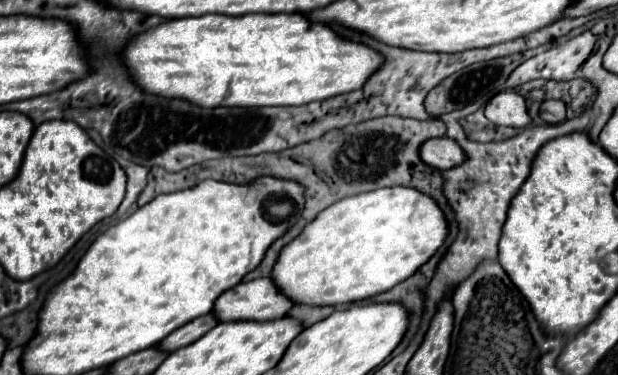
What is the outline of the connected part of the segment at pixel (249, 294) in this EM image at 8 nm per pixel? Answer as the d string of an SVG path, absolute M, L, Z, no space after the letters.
M258 278L250 282L240 282L226 294L218 296L214 302L214 314L220 322L230 320L256 320L268 322L274 318L284 318L284 314L294 304L284 298L270 278Z

